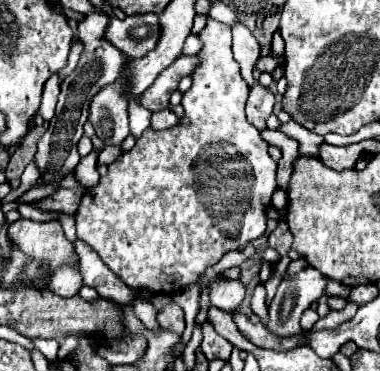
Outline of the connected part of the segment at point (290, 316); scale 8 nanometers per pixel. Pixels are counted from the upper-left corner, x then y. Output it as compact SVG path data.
M306 266L298 274L284 274L278 286L278 292L270 306L268 330L280 336L294 336L298 330L298 320L310 304L324 296L328 278L316 272L316 268Z

